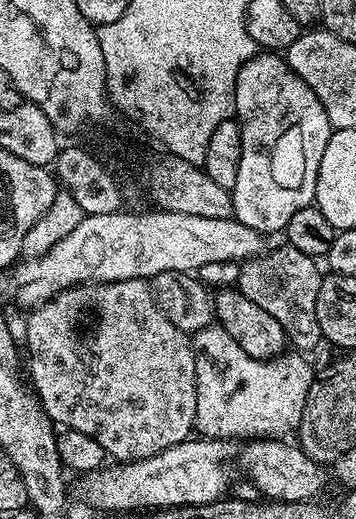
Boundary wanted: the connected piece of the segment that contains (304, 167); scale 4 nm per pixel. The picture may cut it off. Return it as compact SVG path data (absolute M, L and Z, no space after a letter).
M276 51L257 52L244 64L242 71L238 71L235 95L234 113L238 118L242 147L238 179L230 191L232 212L237 221L265 235L279 229L280 232L287 230L294 211L302 211L302 207L315 202L318 167L322 163L322 151L326 151L326 143L334 132L332 124L326 119L326 111L322 111L322 103L318 103L318 95L302 83L287 60Z

